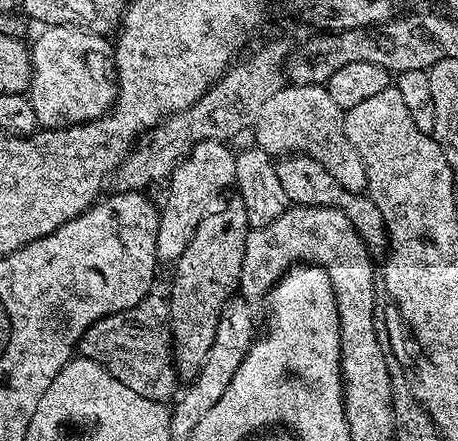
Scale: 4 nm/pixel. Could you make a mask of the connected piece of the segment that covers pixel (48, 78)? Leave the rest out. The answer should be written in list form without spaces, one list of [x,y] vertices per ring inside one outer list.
[[[50,26],[41,31],[43,31],[42,34],[34,42],[31,42],[33,74],[29,77],[29,88],[27,91],[28,100],[31,108],[34,109],[38,123],[45,128],[64,128],[66,126],[74,126],[77,122],[93,122],[95,119],[102,118],[104,114],[109,113],[117,100],[117,67],[113,65],[114,43],[106,35],[93,34],[91,31],[79,27]]]

